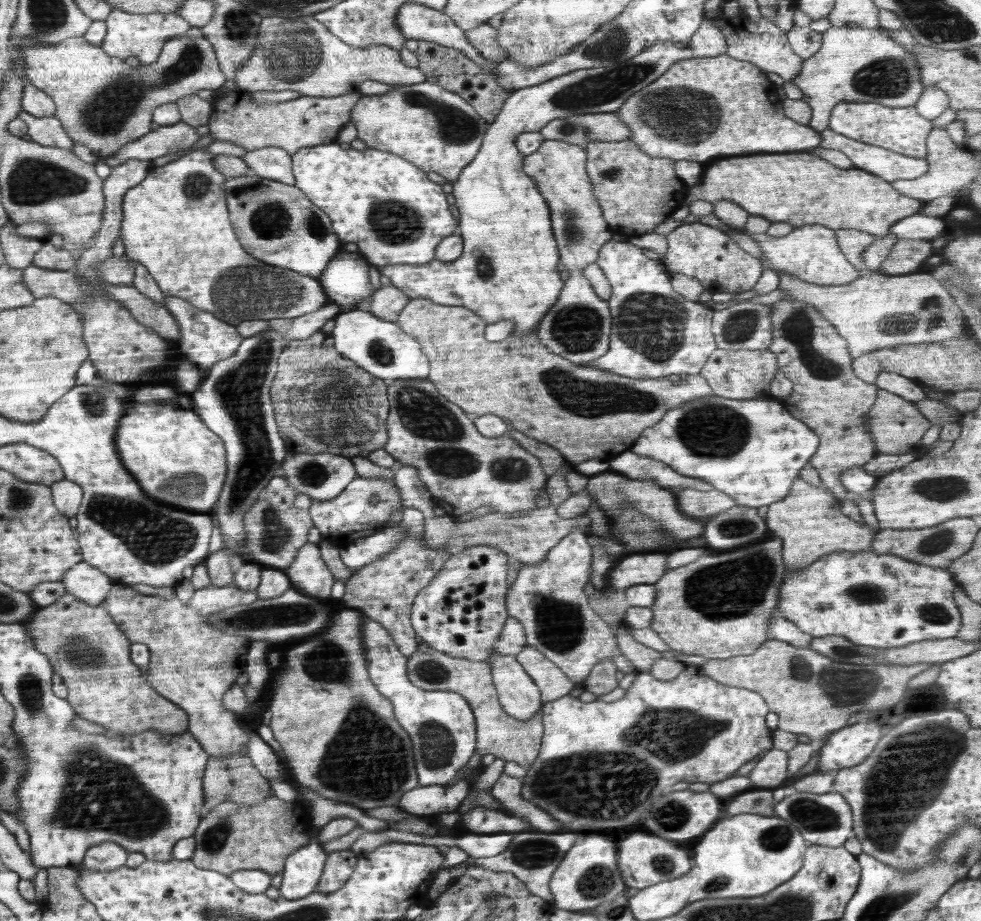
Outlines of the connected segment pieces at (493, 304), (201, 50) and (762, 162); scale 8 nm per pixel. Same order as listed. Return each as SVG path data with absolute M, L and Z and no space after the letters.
M704 18L686 46L674 41L660 41L625 61L570 71L542 84L515 90L506 99L498 116L489 123L474 160L467 164L460 176L452 182L451 193L456 200L460 216L459 236L463 239L461 255L451 263L434 259L422 265L389 265L379 268L381 275L390 278L391 285L400 289L410 299L424 297L439 305L462 306L478 314L487 324L512 320L512 337L522 339L534 335L537 338L538 324L544 318L544 312L548 312L552 305L556 304L565 282L558 271L560 255L554 239L550 207L540 195L536 181L522 169L524 155L520 154L516 147L516 138L522 132L538 132L542 126L557 118L615 113L627 98L660 78L674 62L720 56L724 53L726 44L727 40L722 30L714 24L714 19Z
M192 26L186 32L168 39L154 64L136 67L129 66L125 59L110 56L101 46L86 42L82 36L68 38L58 44L36 44L36 40L24 41L26 44L22 44L22 55L26 61L27 82L53 98L56 103L56 112L53 115L61 119L66 134L73 141L96 153L97 158L110 157L118 153L122 146L148 134L155 126L152 112L156 107L176 102L180 97L194 94L200 89L215 91L226 82L226 77L216 61L214 47L204 37L199 26Z
M808 151L758 153L711 163L700 181L687 188L683 203L689 206L698 199L711 204L720 199L730 200L750 215L764 217L771 223L786 222L795 227L822 225L834 232L862 230L876 239L890 236L892 224L916 215L926 204L900 194L875 174L857 167L838 168Z

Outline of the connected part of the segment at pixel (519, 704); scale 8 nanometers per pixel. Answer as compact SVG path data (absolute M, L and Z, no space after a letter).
M492 650L486 662L501 708L508 716L527 722L541 713L541 691L515 656L502 656Z

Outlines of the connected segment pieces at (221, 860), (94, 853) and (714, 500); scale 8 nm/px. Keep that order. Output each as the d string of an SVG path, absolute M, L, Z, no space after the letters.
M275 795L258 802L254 806L242 806L234 804L230 800L218 804L214 810L204 813L201 822L198 824L197 831L193 834L195 839L194 853L191 861L204 870L214 870L227 877L238 870L264 870L271 875L276 872L283 872L286 857L294 851L302 848L310 841L308 836L310 812L308 808L278 799Z
M99 842L86 850L82 864L92 871L114 871L126 864L129 853L116 842Z
M692 488L674 490L678 510L694 519L707 520L728 508L734 507L734 498L728 498L726 493L712 489L708 492Z

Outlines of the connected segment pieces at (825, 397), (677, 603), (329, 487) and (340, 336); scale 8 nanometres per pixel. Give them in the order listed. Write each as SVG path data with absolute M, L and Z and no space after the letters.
M782 299L770 305L772 320L772 343L769 352L776 355L779 370L792 381L793 392L780 399L784 408L794 418L809 426L820 438L820 444L808 463L818 471L823 486L838 500L846 499L846 488L840 482L840 474L850 468L861 467L878 453L876 444L868 432L868 413L875 403L878 387L874 383L856 377L852 368L852 355L848 352L848 342L838 335L836 327L820 314L820 311L804 302Z
M774 538L721 554L702 554L688 566L668 570L658 582L653 584L656 588L656 598L649 606L653 614L649 627L670 646L672 652L710 659L727 659L754 653L763 642L768 640L766 636L768 621L777 615L778 591L787 572L782 554L782 540Z
M287 452L284 461L282 461L279 474L286 480L287 486L292 491L304 494L304 496L316 501L336 498L358 477L351 459L332 453Z
M352 309L340 312L330 332L334 349L342 356L354 361L383 381L397 381L407 378L428 378L430 362L422 353L420 344L397 325L397 323L374 316L370 311Z

